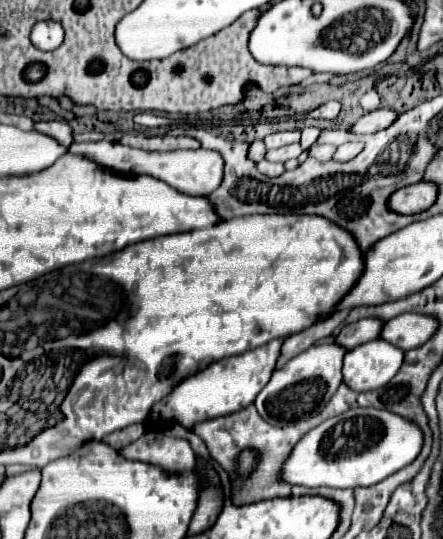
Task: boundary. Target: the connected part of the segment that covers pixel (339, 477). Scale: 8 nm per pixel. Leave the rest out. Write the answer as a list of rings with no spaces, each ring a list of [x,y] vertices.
[[[349,409],[307,431],[281,467],[281,481],[303,487],[369,487],[411,463],[423,445],[421,429],[385,409]]]

